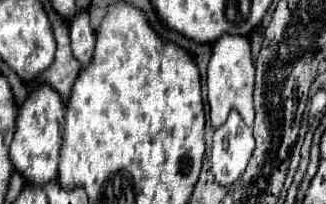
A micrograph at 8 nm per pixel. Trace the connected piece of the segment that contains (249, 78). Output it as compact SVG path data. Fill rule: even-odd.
M221 36L213 44L213 54L207 68L207 100L211 108L211 124L219 128L225 124L231 110L237 110L247 126L253 124L253 84L255 84L255 64L251 58L249 40L245 36Z

